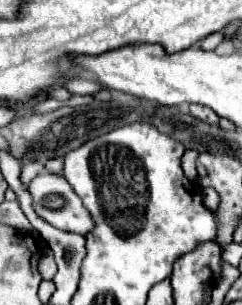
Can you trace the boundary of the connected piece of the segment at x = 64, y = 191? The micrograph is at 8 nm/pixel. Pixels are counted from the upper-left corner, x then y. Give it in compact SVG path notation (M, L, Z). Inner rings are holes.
M44 172L30 182L28 190L32 194L32 208L36 214L58 230L82 236L92 230L90 214L86 214L78 194L64 176Z

